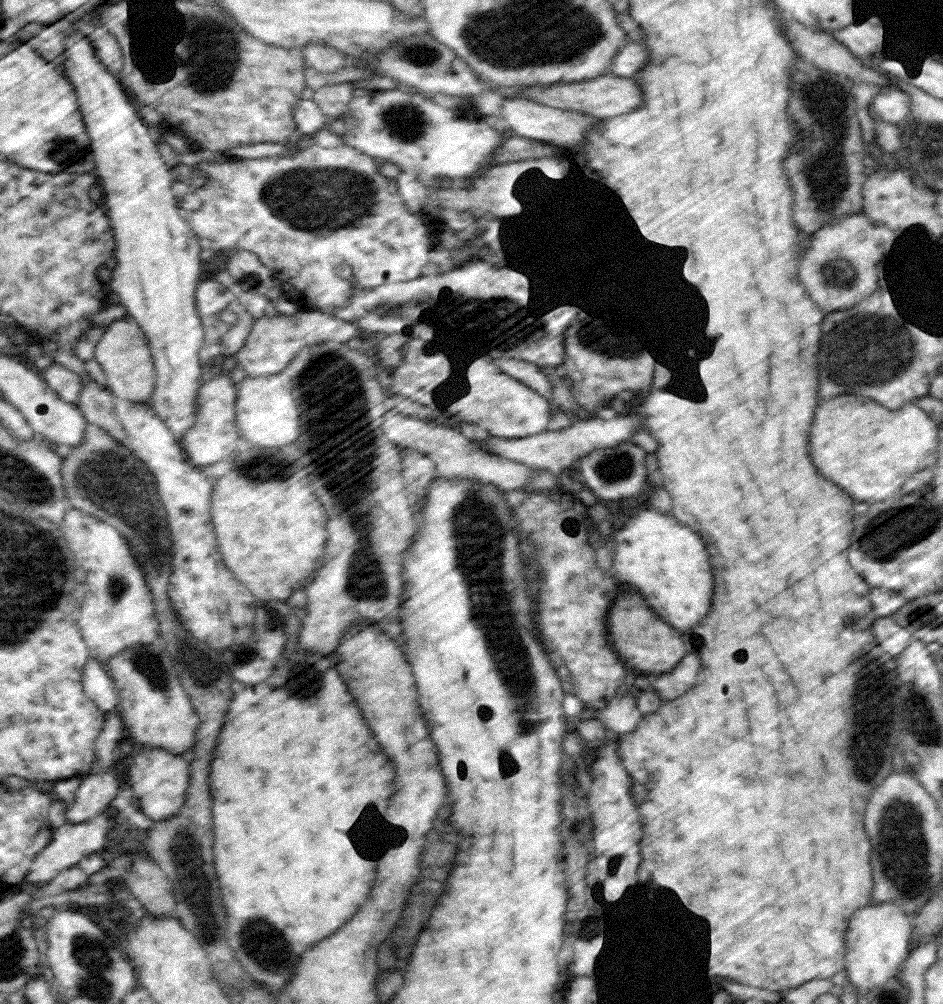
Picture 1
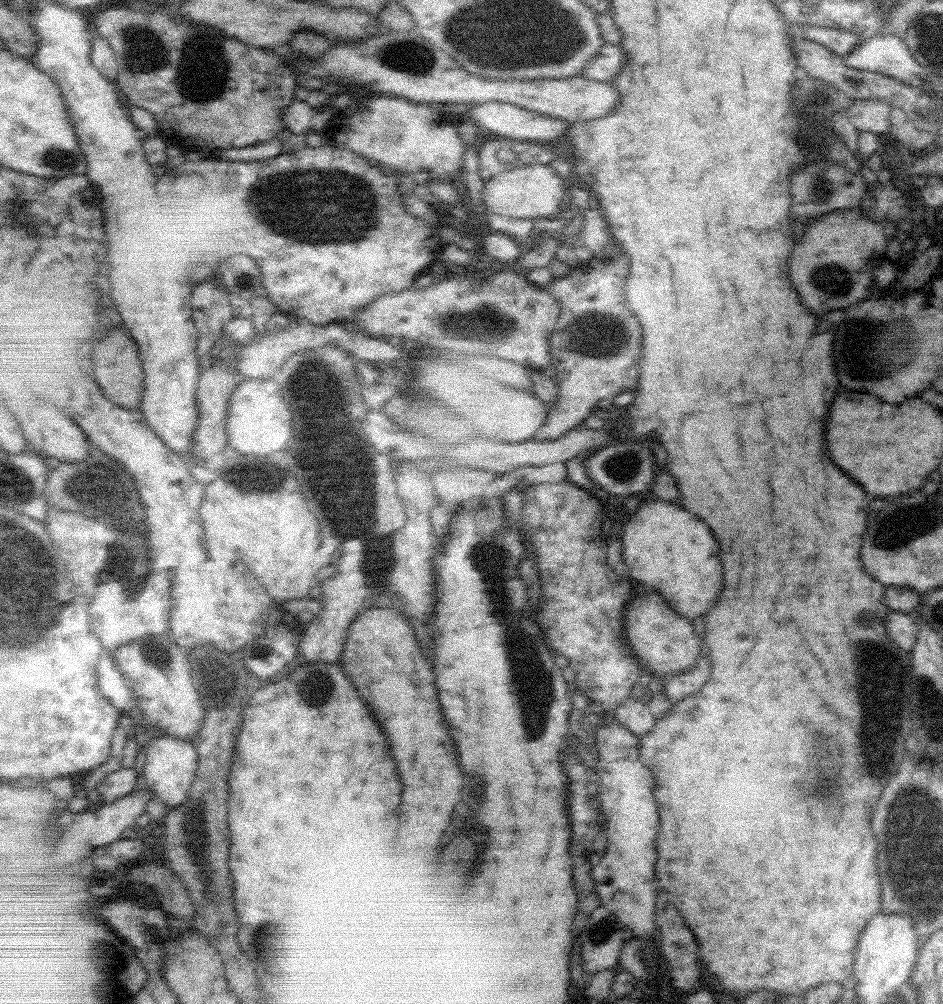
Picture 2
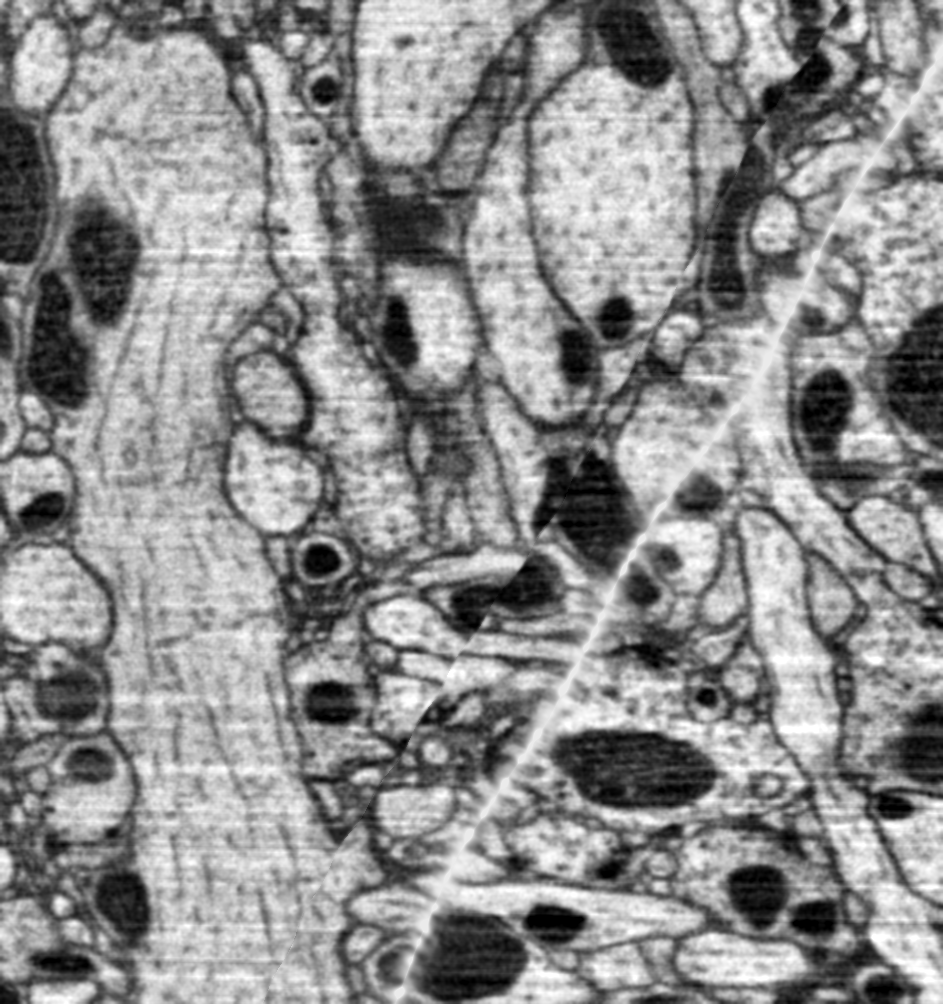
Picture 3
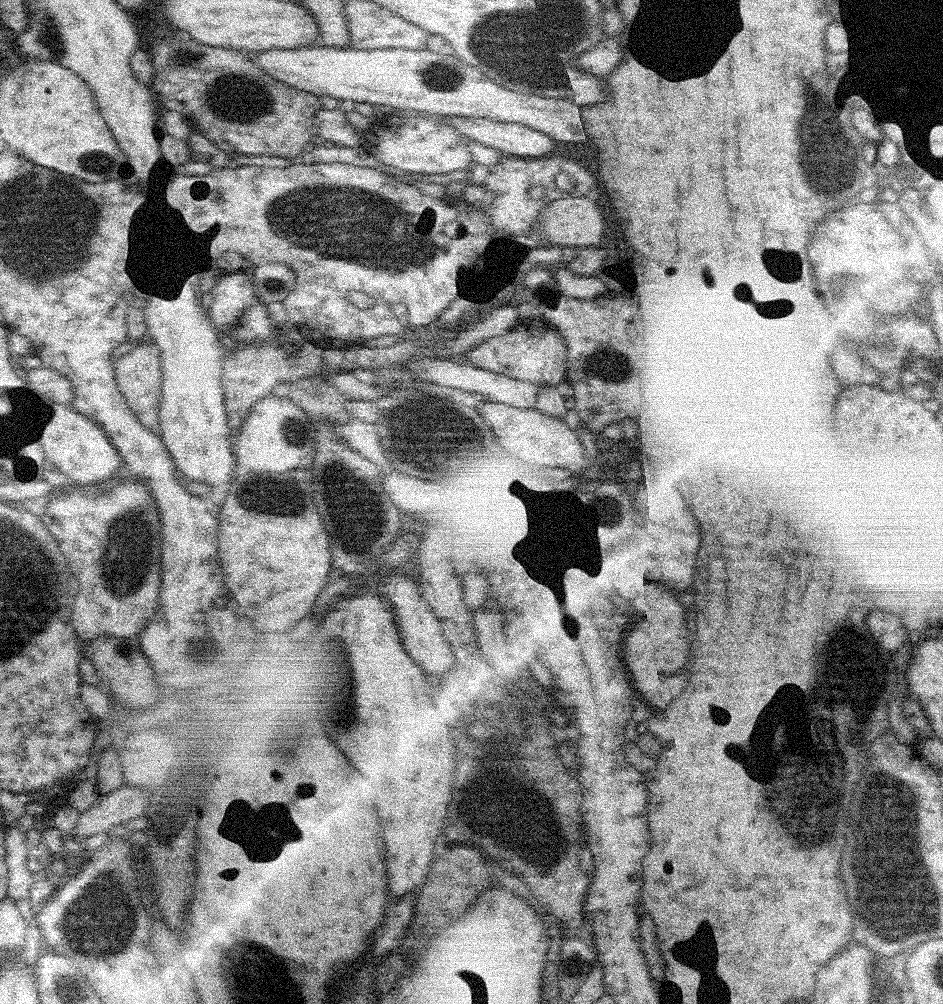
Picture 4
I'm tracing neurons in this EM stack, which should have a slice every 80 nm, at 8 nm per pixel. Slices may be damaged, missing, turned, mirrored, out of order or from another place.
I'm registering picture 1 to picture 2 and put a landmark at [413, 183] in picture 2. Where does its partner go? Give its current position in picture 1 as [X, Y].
[424, 179]

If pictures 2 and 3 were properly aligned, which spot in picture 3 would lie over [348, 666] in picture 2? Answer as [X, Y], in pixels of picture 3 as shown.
[585, 354]

